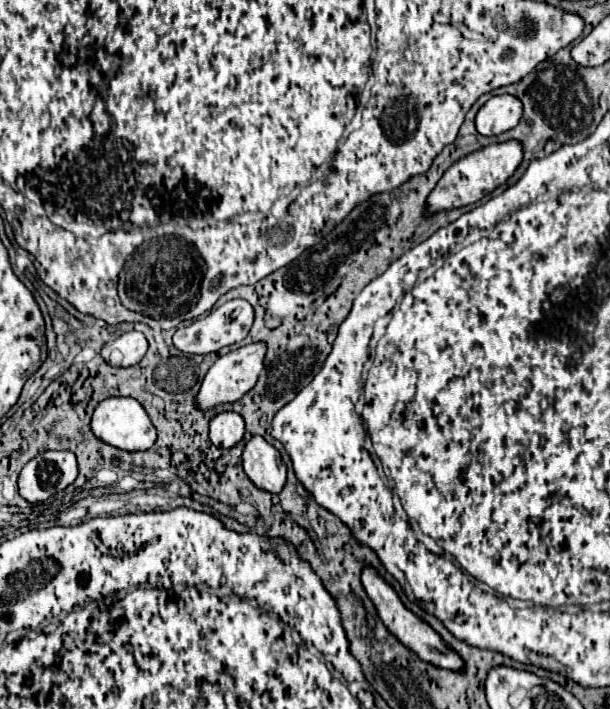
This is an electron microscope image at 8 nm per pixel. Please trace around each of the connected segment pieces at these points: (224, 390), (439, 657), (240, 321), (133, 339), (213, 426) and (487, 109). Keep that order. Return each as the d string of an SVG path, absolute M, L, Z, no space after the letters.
M262 342L258 344L248 344L248 346L242 346L238 350L232 350L228 352L226 356L218 358L212 368L208 370L208 374L204 376L204 382L200 386L200 392L196 394L194 398L194 406L202 412L218 406L218 404L224 404L224 402L236 402L240 400L246 392L250 392L258 380L258 374L262 372L264 368L264 354L266 354L266 346Z
M364 568L364 572L362 572L362 584L364 584L364 588L366 588L370 600L374 602L374 606L376 606L376 610L378 610L378 616L380 616L380 620L384 622L384 626L386 626L408 650L412 650L420 660L424 660L424 662L428 662L428 664L432 664L432 666L436 666L436 668L446 668L446 670L452 670L452 672L462 672L462 670L464 670L466 662L462 660L462 656L456 654L456 652L440 638L440 634L438 634L430 624L426 624L426 622L420 620L414 612L410 612L410 610L402 604L402 600L398 598L398 594L392 590L392 586L386 584L386 582L376 574L374 568Z
M228 300L226 304L210 310L210 314L192 322L190 326L178 328L174 332L174 346L186 354L212 354L224 346L242 342L248 336L252 322L254 322L254 310L246 300Z
M134 330L122 334L112 342L106 342L100 354L110 366L134 366L144 358L146 350L148 350L146 336Z
M222 412L210 422L210 440L218 448L234 448L244 436L244 420L236 412Z
M500 94L492 96L476 116L476 128L484 136L502 134L514 128L522 118L522 102L516 96Z

